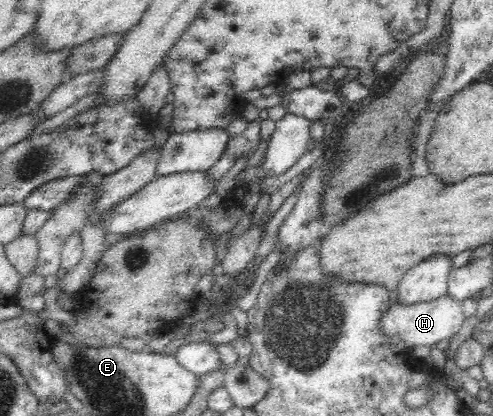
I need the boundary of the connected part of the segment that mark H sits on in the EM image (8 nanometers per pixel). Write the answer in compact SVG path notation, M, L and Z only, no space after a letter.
M446 294L432 301L420 301L420 303L412 303L412 305L397 301L382 313L378 328L388 340L399 337L410 350L416 345L431 347L438 341L451 339L462 327L464 319L461 302Z

